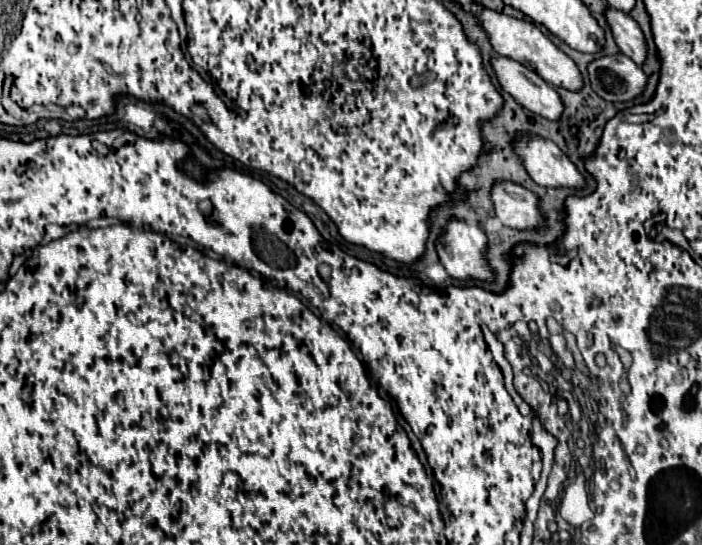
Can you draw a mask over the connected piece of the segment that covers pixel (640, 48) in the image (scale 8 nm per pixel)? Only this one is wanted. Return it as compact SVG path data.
M612 7L604 11L604 17L612 29L612 37L618 49L624 55L628 55L634 63L642 65L642 61L646 59L646 45L644 45L644 35L638 23L628 13L612 9Z

